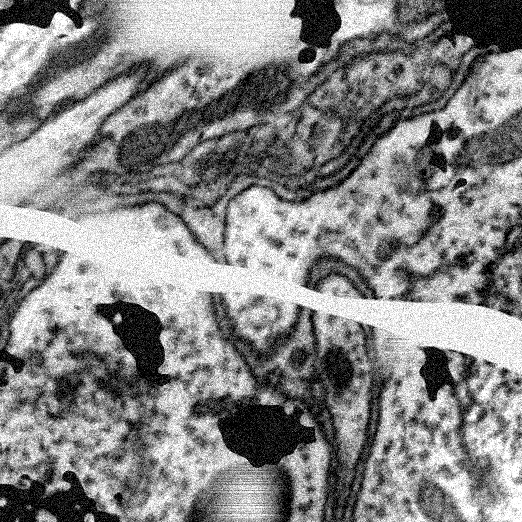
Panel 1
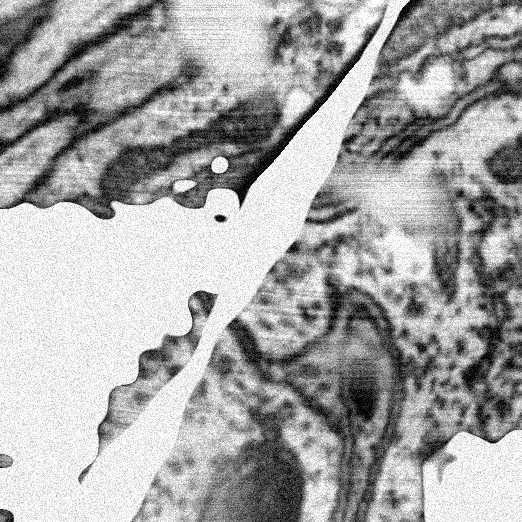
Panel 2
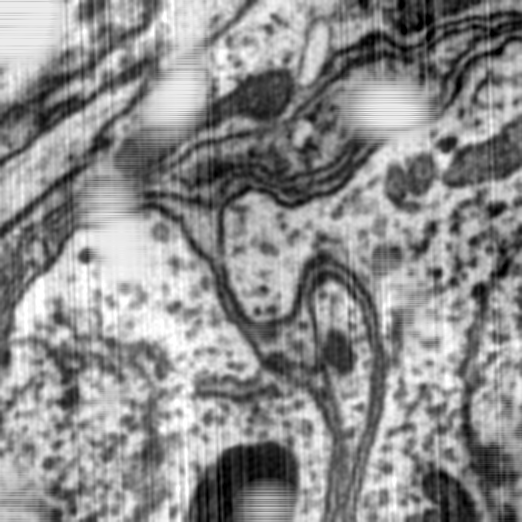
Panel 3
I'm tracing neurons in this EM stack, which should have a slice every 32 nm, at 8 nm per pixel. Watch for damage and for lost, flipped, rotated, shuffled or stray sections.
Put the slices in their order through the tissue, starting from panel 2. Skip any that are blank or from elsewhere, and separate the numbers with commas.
2, 1, 3

